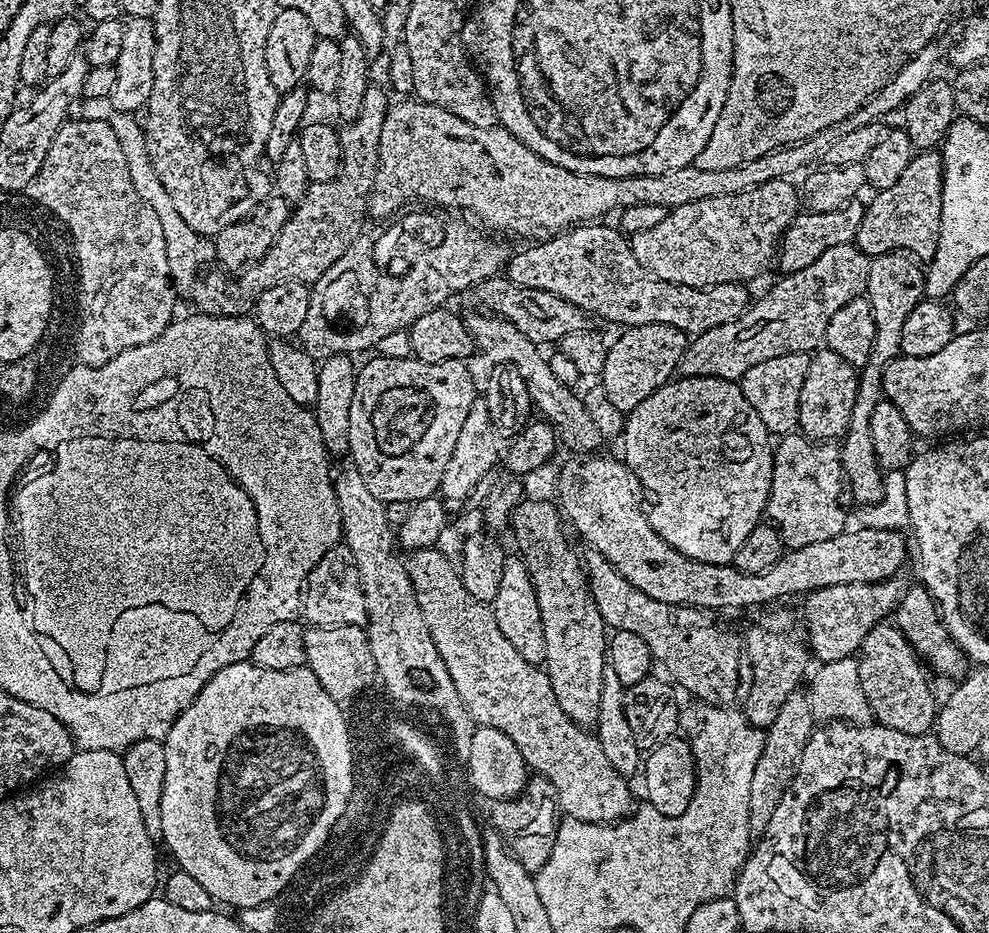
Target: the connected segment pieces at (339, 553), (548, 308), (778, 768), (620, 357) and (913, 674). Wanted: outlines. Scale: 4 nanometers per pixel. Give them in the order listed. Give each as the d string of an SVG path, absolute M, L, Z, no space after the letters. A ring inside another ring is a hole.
M341 542L326 550L326 554L318 558L314 570L310 570L310 574L304 579L299 611L302 613L303 623L314 628L342 626L353 621L364 626L367 625L368 615L366 606L358 606L361 598L360 575L354 554L350 554L350 550Z
M507 278L500 279L483 285L485 304L483 307L510 321L514 326L518 326L518 330L522 330L526 338L530 338L534 343L541 346L555 345L566 334L589 331L589 313L574 306L574 302L566 302L566 298L558 298L558 294L550 294L546 290L521 288Z
M797 690L782 702L782 710L778 710L778 718L770 722L764 732L762 754L758 758L758 766L754 770L754 779L750 782L750 822L748 836L759 838L770 822L770 814L774 814L774 806L782 802L782 794L792 781L792 774L796 770L796 763L800 761L802 750L814 731L814 713L809 693Z
M637 324L625 327L621 332L624 333L613 344L611 341L607 345L602 387L606 398L610 398L620 412L627 414L633 412L649 393L673 379L682 354L688 347L689 337L674 326L665 324Z
M895 623L875 624L870 634L866 634L858 656L862 690L872 707L875 723L902 730L902 734L925 735L936 723L938 700L932 697L932 688L924 677L925 669L916 651Z

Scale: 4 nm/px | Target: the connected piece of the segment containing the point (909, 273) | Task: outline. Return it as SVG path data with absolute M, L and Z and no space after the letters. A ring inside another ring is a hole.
M898 252L871 257L866 299L870 302L870 310L874 314L874 346L870 350L867 364L859 369L858 394L854 398L854 410L850 414L848 433L842 437L840 448L840 462L844 466L850 496L852 492L853 498L860 506L880 502L886 492L884 490L886 476L874 454L874 438L870 438L870 418L874 414L874 406L878 406L882 398L884 369L901 355L902 322L906 322L906 314L910 314L910 310L914 310L914 306L922 298L923 290L924 272L915 259Z

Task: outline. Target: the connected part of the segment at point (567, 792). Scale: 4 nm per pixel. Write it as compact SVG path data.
M456 568L448 572L448 584L413 586L418 606L430 630L430 638L434 638L434 646L438 646L438 654L442 662L446 662L446 670L473 721L486 728L502 730L502 734L506 734L506 738L510 738L510 742L518 746L525 765L535 775L544 776L552 783L559 811L564 812L565 817L585 820L591 824L607 824L629 815L633 807L632 792L628 789L629 781L619 776L610 766L595 735L588 733L587 736L584 733L587 731L573 723L558 706L558 698L554 698L554 690L547 671L543 667L526 662L526 658L522 658L522 654L518 654L518 650L514 650L514 646L506 642L502 630L498 630L498 622L491 607L487 603L475 600L468 593L461 573Z

